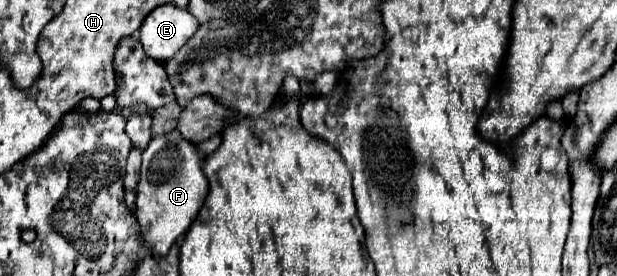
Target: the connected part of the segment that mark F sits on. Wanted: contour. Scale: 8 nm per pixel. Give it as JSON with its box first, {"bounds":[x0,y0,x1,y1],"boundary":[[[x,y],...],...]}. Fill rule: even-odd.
{"bounds":[135,131,207,257],"boundary":[[[175,131],[151,139],[147,151],[143,151],[141,179],[135,199],[135,217],[139,221],[141,241],[147,243],[149,249],[159,257],[165,257],[171,245],[185,235],[199,213],[199,205],[203,205],[203,197],[207,195],[203,157],[205,155],[201,155],[195,145],[187,145],[187,141],[183,141],[183,137],[179,137],[179,133]],[[147,159],[153,159],[153,163],[145,167]],[[145,171],[153,171],[153,179],[145,179]]]}

